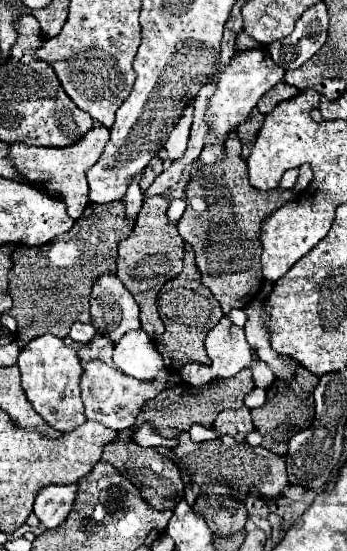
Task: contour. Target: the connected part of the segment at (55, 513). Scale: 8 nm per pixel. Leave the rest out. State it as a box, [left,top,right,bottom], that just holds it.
[34,485,76,529]

